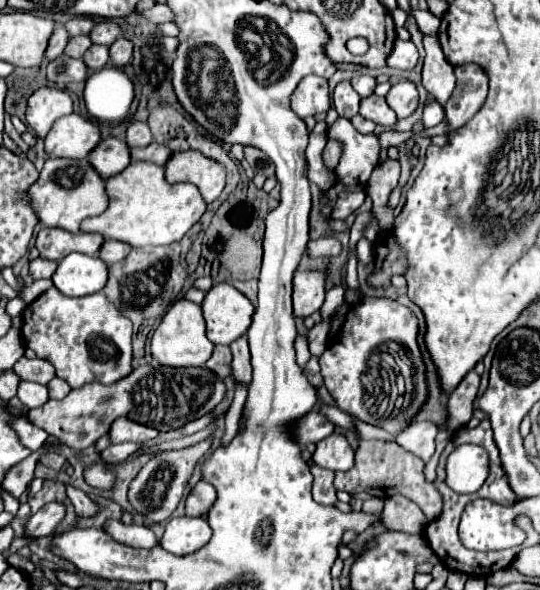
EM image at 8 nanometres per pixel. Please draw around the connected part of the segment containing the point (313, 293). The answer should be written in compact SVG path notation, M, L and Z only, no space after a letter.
M304 270L294 274L292 302L296 316L306 318L312 312L320 310L326 292L326 280L328 280L326 270Z

